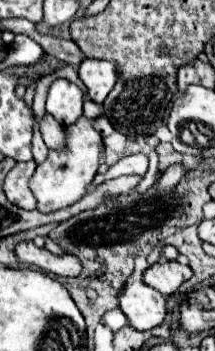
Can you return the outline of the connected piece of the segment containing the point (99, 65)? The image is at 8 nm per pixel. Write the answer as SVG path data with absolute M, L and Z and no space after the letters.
M85 58L79 66L79 78L87 86L89 98L103 104L117 82L117 68L107 60Z

